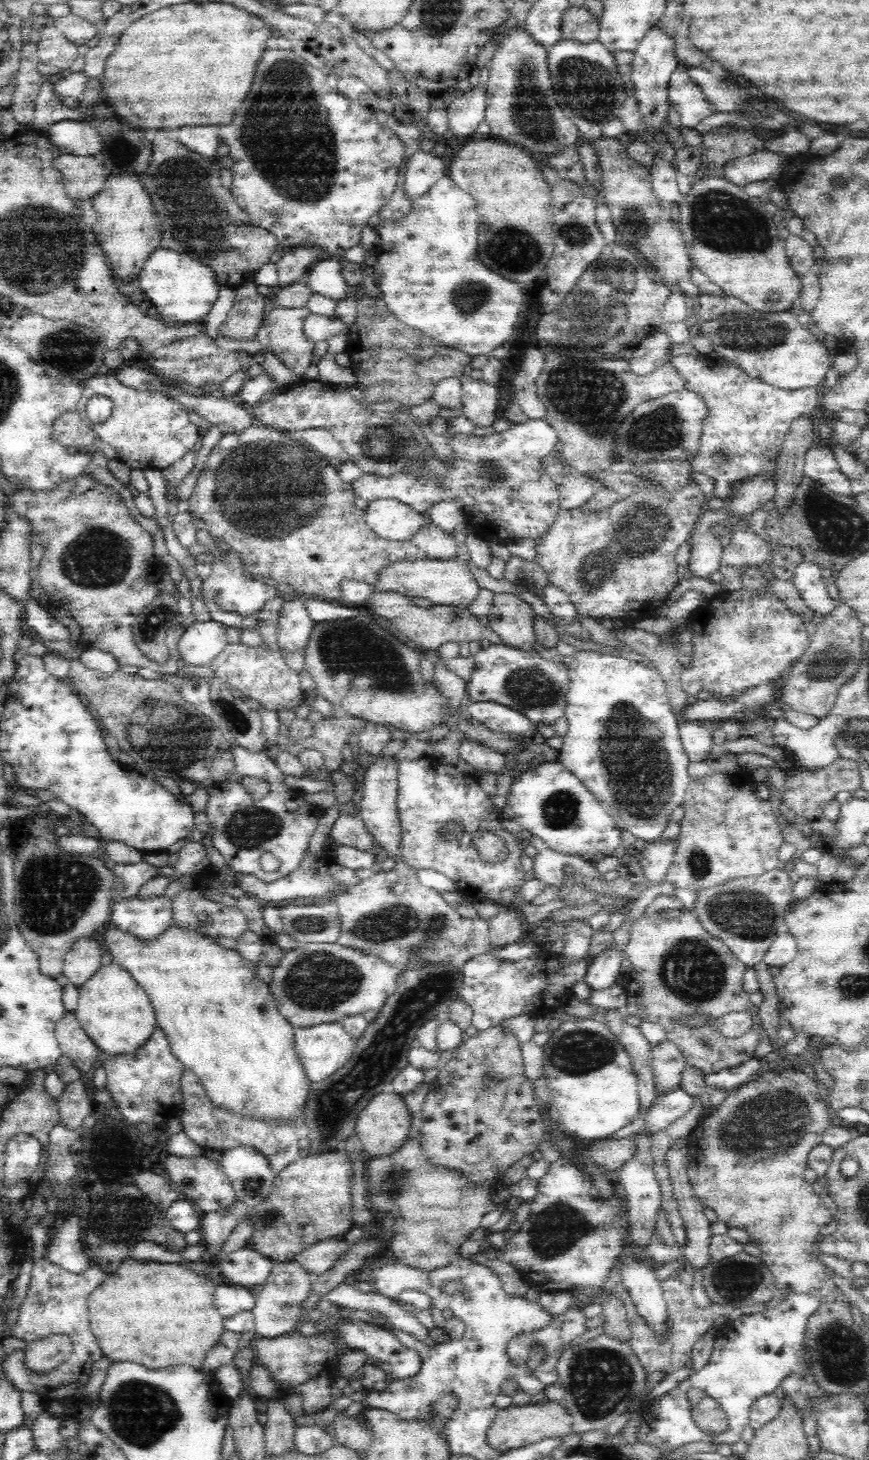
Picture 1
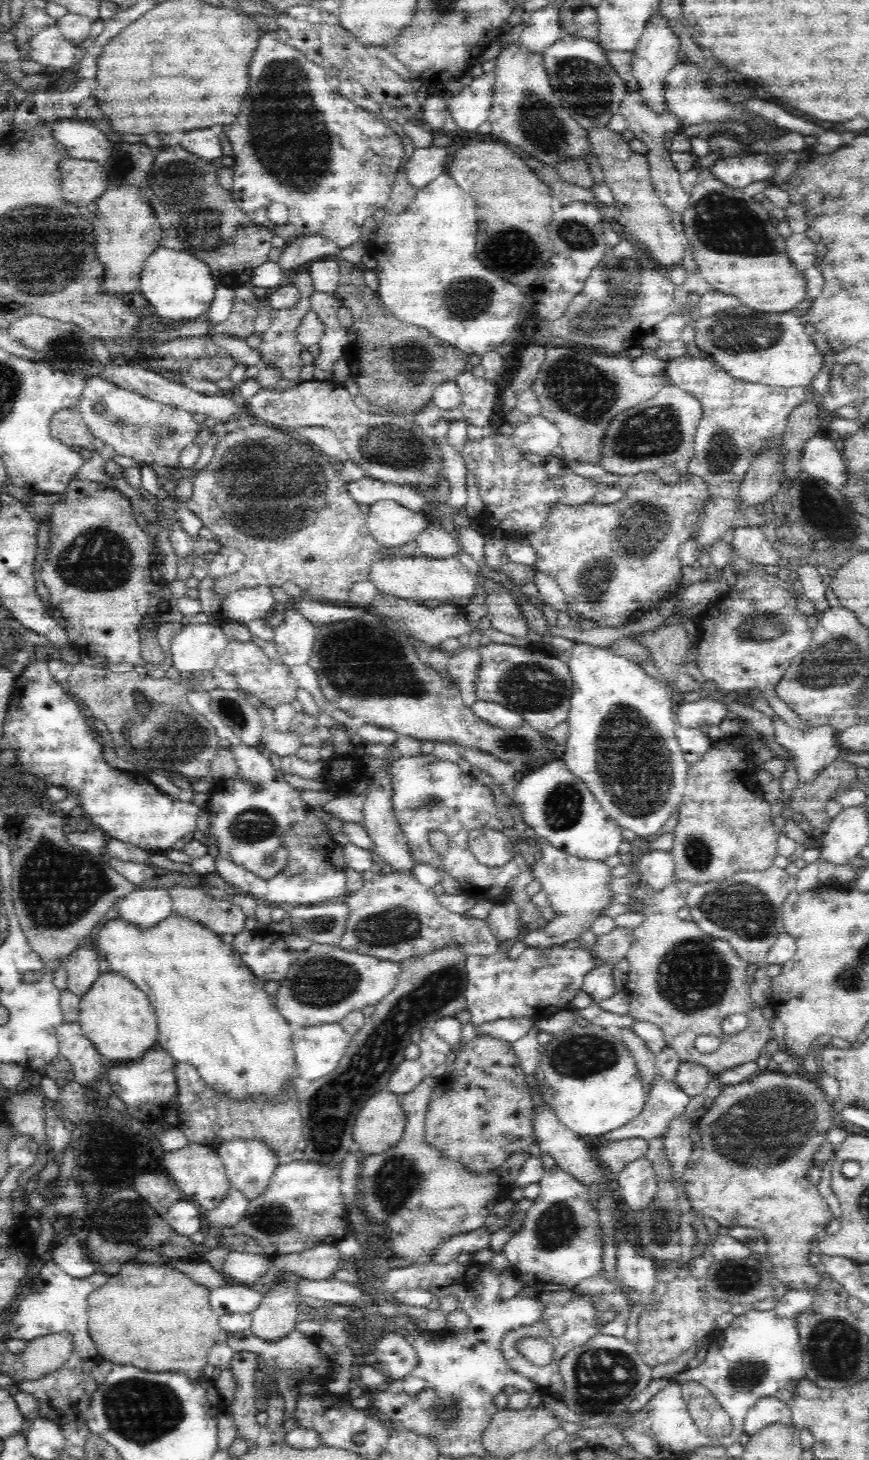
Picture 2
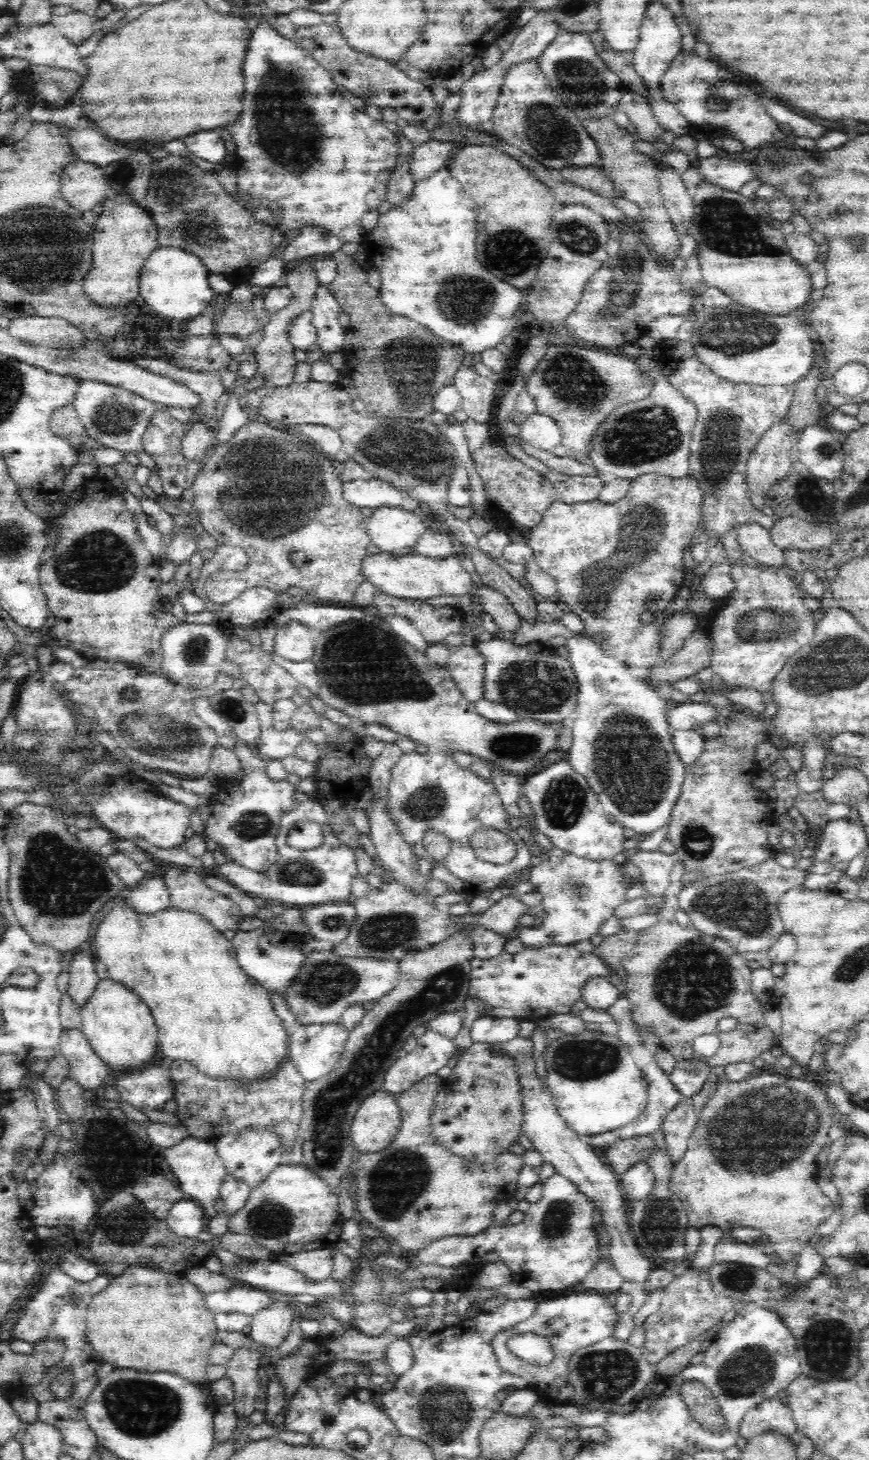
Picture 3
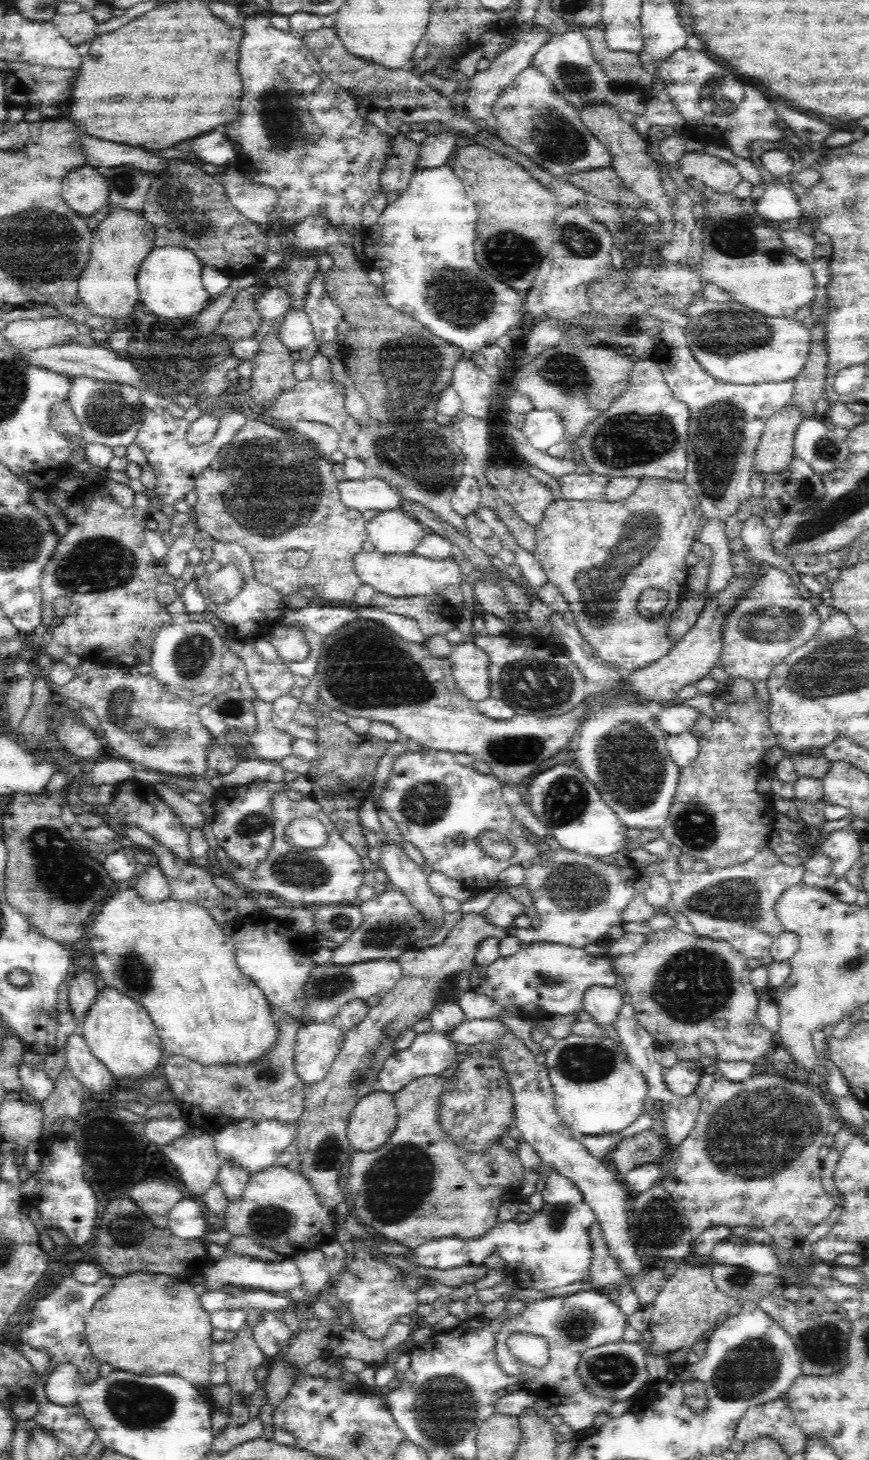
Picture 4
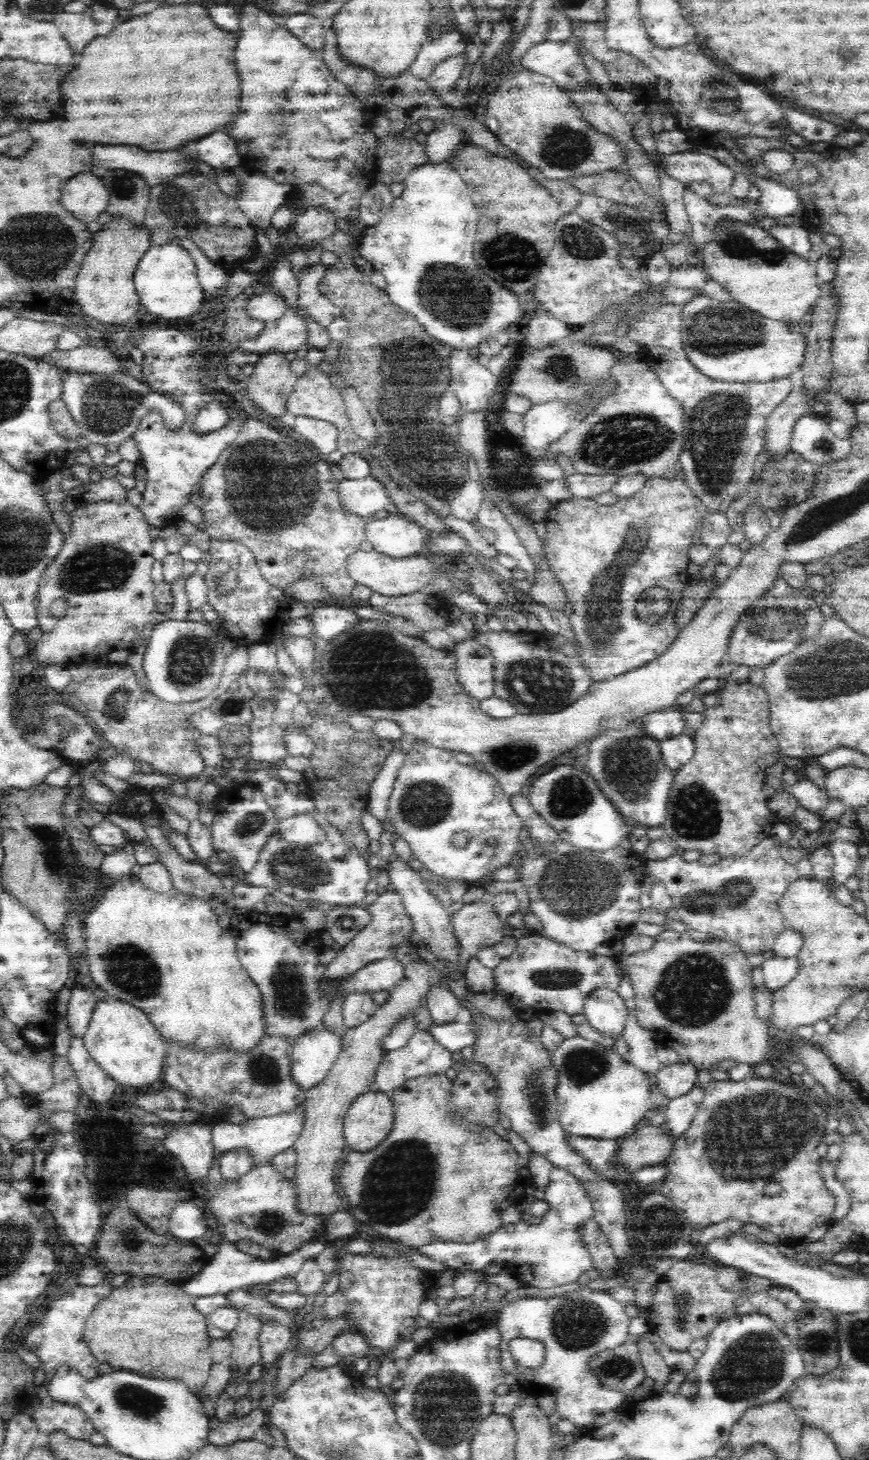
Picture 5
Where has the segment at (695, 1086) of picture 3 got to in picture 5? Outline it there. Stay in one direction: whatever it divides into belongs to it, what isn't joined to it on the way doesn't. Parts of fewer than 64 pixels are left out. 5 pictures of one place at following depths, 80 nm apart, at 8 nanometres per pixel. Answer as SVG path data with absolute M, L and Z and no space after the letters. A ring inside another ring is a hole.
M678 1062L670 1066L662 1065L657 1074L658 1088L670 1099L684 1096L694 1088L698 1071L690 1063Z

